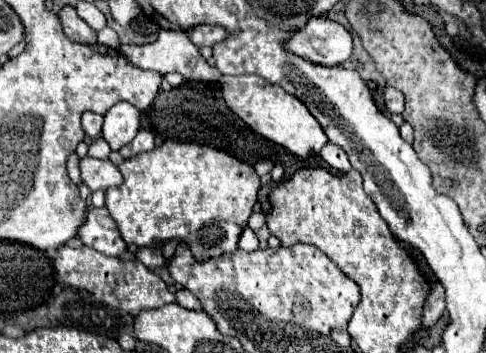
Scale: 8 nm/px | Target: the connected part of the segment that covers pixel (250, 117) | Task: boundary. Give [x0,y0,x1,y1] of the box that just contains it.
[220,75,328,157]

